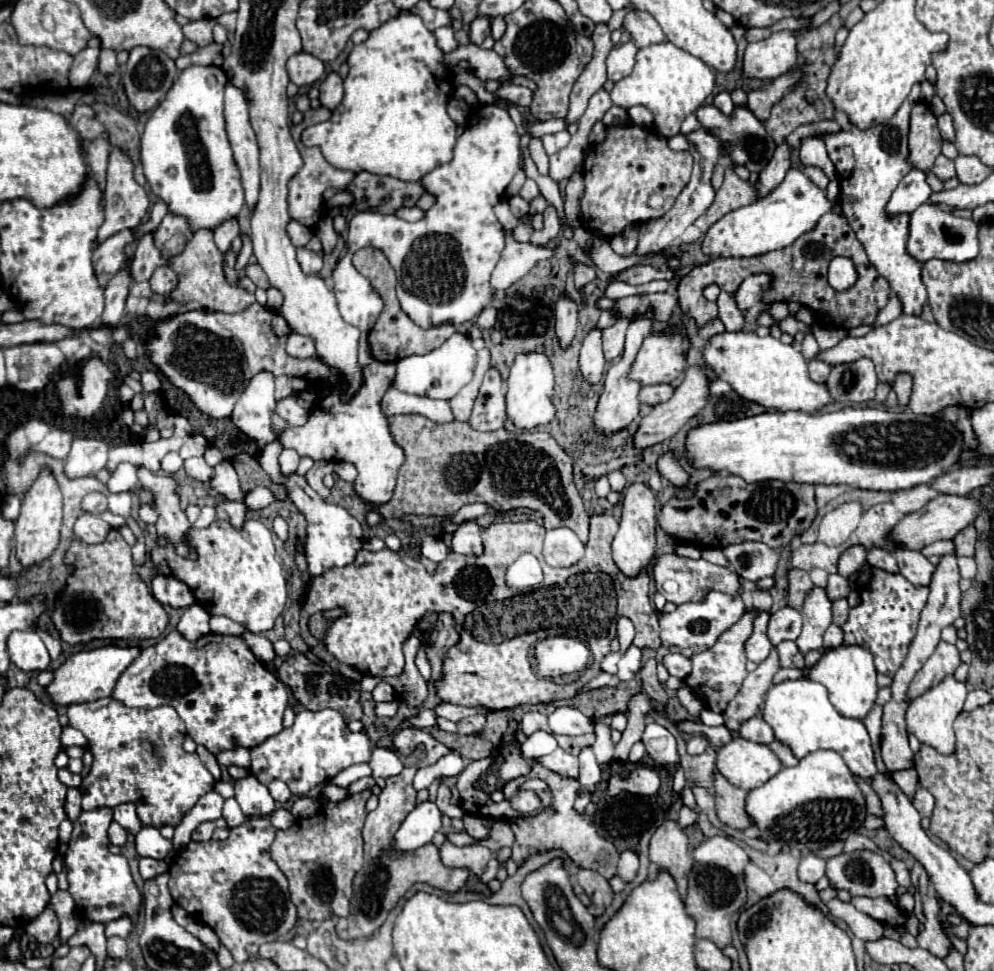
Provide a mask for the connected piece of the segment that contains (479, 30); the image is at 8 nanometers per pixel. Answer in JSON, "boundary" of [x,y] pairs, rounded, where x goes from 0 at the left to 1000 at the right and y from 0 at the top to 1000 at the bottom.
{"boundary":[[[481,15],[477,20],[477,24],[473,26],[473,42],[479,44],[479,46],[483,46],[491,36],[493,36],[493,18]]]}

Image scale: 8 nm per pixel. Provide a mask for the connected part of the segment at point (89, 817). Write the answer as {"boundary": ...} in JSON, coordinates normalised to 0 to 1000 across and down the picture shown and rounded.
{"boundary":[[[111,831],[82,835],[80,841],[74,846],[74,856],[68,866],[68,876],[64,878],[66,901],[70,911],[68,918],[74,924],[80,942],[91,949],[109,951],[123,944],[125,940],[129,940],[137,949],[143,924],[131,901],[129,887],[123,881],[113,881],[107,874],[107,870],[103,870],[103,858],[109,858],[111,848],[113,848]]]}

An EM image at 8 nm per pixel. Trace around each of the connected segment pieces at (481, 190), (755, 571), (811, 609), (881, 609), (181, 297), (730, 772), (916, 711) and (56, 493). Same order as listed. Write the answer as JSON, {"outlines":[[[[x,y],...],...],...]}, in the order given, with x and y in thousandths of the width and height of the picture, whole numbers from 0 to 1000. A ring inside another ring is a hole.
{"outlines":[[[[485,108],[475,116],[471,123],[467,135],[459,143],[457,162],[453,168],[447,168],[445,172],[439,172],[437,176],[429,178],[423,188],[425,193],[439,203],[439,209],[427,219],[427,223],[419,230],[404,228],[396,221],[386,221],[380,217],[362,217],[356,219],[350,229],[350,261],[340,269],[334,285],[336,285],[336,304],[340,308],[342,324],[348,333],[360,337],[362,341],[372,341],[376,337],[380,324],[384,322],[386,308],[376,300],[374,291],[362,283],[354,273],[354,263],[368,254],[380,254],[390,265],[392,273],[398,279],[398,304],[402,310],[404,320],[423,337],[439,337],[445,333],[465,335],[469,331],[475,331],[483,324],[487,316],[491,316],[497,310],[497,296],[493,294],[493,283],[503,269],[503,261],[509,252],[509,238],[501,230],[495,213],[503,207],[507,201],[511,188],[523,174],[523,139],[519,133],[519,127],[513,123],[511,114],[501,108]]],[[[761,557],[730,561],[726,570],[732,576],[734,586],[753,598],[777,594],[785,576],[785,570],[781,565],[775,565],[773,561],[761,559]]],[[[817,605],[811,611],[809,627],[807,627],[809,646],[807,646],[805,656],[801,658],[801,664],[807,675],[811,675],[817,668],[825,668],[827,654],[837,642],[835,625],[837,625],[837,619],[833,617],[831,605]]],[[[875,584],[875,598],[863,605],[865,621],[855,627],[853,640],[847,644],[849,662],[871,666],[879,675],[881,691],[899,695],[922,654],[926,629],[932,623],[934,611],[936,605],[920,605],[907,590],[893,590],[883,584]]],[[[199,236],[195,240],[195,244],[187,250],[185,258],[181,263],[173,265],[171,275],[179,281],[179,296],[171,302],[171,306],[173,306],[173,310],[185,312],[185,314],[195,312],[195,314],[203,314],[207,318],[217,318],[217,320],[223,320],[223,322],[245,320],[258,308],[256,308],[254,302],[227,291],[225,281],[223,281],[223,261],[215,252],[213,244],[215,244],[213,238]]],[[[738,759],[722,771],[720,792],[740,811],[757,815],[787,792],[787,784],[769,765]]],[[[952,695],[952,699],[948,699],[948,703],[944,703],[944,708],[938,708],[936,712],[928,714],[924,720],[918,720],[918,724],[911,732],[913,753],[918,753],[926,761],[926,765],[936,767],[950,778],[956,778],[960,773],[958,745],[964,738],[964,734],[968,732],[968,726],[972,722],[972,714],[974,714],[972,703],[964,701],[960,695]]],[[[42,481],[38,493],[24,508],[20,532],[16,537],[16,574],[24,584],[32,580],[40,580],[52,572],[60,557],[60,541],[62,541],[62,508],[58,495],[54,493],[50,481]]]]}

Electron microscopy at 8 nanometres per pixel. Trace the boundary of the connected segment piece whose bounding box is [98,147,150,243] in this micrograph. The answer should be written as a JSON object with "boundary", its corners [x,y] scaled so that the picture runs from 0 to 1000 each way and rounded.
{"boundary":[[[115,151],[111,156],[111,164],[109,164],[109,180],[107,180],[107,228],[105,232],[99,236],[99,248],[103,250],[105,246],[109,246],[111,242],[115,242],[117,238],[123,238],[127,234],[139,234],[143,223],[147,221],[149,213],[151,213],[151,205],[145,193],[141,193],[135,186],[135,168],[133,164],[121,153]]]}

